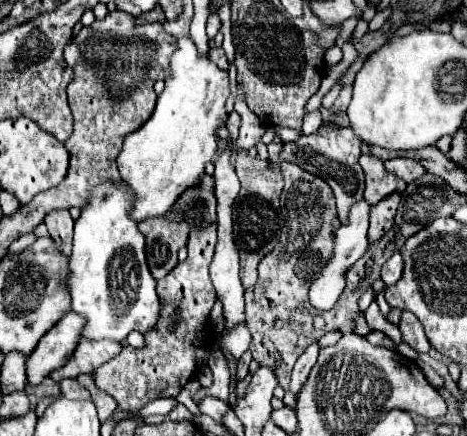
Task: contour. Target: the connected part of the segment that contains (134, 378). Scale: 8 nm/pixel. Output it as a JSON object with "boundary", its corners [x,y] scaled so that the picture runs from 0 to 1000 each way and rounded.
{"boundary":[[[460,511],[443,521],[418,516],[405,525],[400,594],[379,603],[379,612],[358,635],[336,644],[336,677],[345,686],[345,741],[336,745],[336,755],[310,768],[315,796],[306,800],[263,796],[246,823],[229,828],[199,856],[208,888],[251,915],[255,924],[251,943],[272,938],[293,943],[328,915],[379,906],[392,892],[392,883],[418,865],[422,856],[422,833],[413,814],[418,800],[456,791],[456,773],[448,773],[443,764],[443,732],[460,695],[460,667],[448,640],[448,608],[456,594],[460,557],[465,557]]]}

